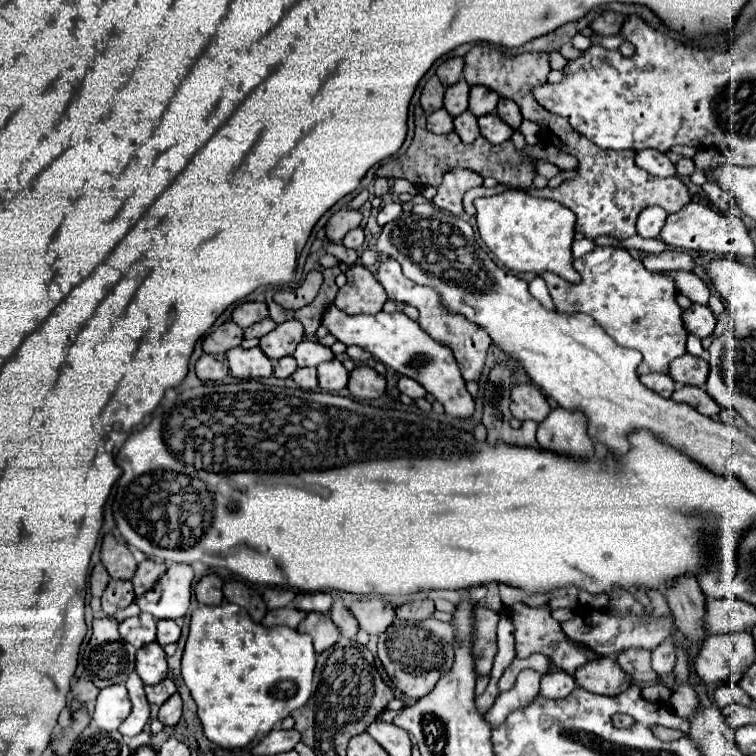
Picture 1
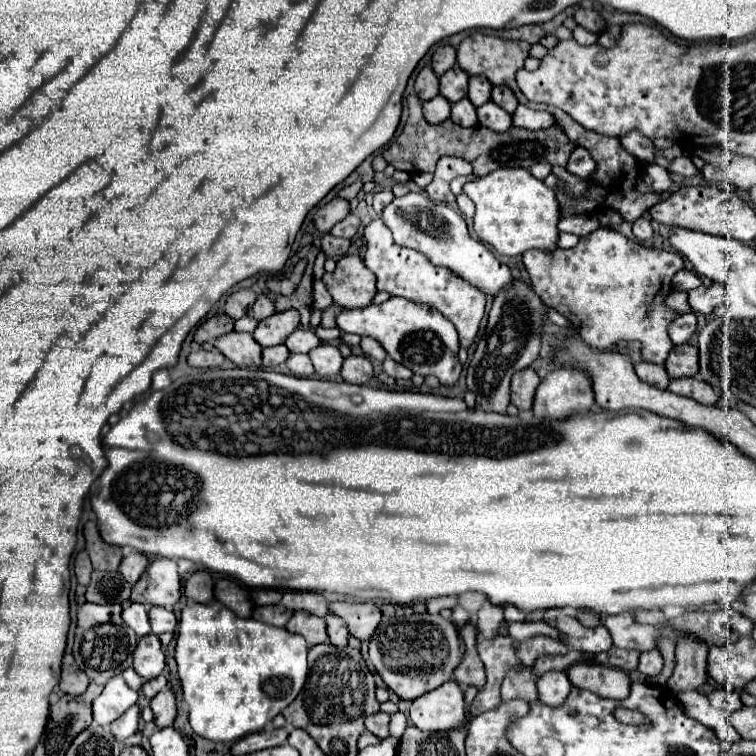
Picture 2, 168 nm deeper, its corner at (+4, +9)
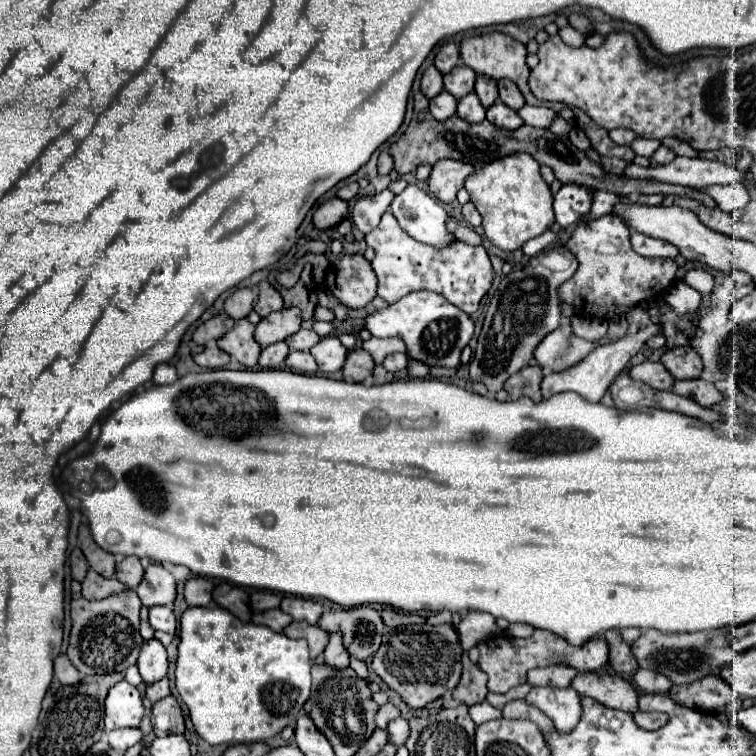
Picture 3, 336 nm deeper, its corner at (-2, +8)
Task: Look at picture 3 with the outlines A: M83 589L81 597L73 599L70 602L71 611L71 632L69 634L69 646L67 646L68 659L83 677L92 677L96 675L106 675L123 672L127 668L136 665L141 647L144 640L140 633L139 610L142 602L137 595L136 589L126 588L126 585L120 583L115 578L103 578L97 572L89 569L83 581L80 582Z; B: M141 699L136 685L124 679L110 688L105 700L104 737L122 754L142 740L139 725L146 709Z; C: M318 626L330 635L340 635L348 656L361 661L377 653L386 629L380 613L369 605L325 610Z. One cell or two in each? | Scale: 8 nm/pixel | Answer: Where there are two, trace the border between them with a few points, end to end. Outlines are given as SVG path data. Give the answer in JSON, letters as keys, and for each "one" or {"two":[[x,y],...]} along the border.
{"A":{"two":[[126,589],[99,599],[81,597]]},"B":{"two":[[138,728],[122,727],[105,732]]},"C":"one"}

